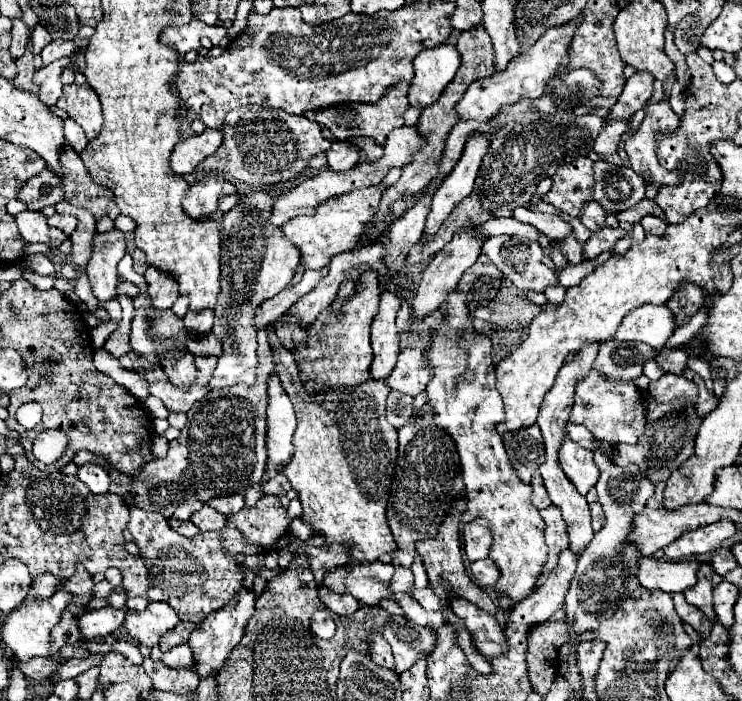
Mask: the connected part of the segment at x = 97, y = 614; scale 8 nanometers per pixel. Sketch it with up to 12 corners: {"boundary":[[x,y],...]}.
{"boundary":[[125,608],[91,610],[79,618],[81,636],[93,640],[123,624]]}

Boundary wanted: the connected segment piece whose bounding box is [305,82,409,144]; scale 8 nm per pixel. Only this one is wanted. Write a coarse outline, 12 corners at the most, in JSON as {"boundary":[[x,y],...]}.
{"boundary":[[407,82],[377,104],[337,104],[305,116],[337,140],[371,136],[385,144],[403,126]]}

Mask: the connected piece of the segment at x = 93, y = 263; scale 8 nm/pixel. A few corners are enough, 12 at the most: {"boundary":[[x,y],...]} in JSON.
{"boundary":[[119,230],[97,234],[87,276],[105,304],[117,294],[117,262],[125,254]]}

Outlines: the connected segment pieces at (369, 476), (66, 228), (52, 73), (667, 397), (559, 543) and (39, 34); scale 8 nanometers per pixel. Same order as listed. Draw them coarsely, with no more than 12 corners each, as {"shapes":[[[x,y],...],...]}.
{"shapes":[[[271,338],[297,412],[301,520],[349,562],[397,550],[385,506],[389,388],[309,394]],[[55,214],[47,222],[71,234],[77,218],[71,214]],[[61,58],[35,72],[39,100],[55,106],[63,84],[59,76],[69,58]],[[665,372],[649,384],[657,402],[687,398],[697,402],[697,386],[685,376]],[[555,504],[541,510],[549,558],[537,586],[557,566],[569,544],[565,520]],[[47,28],[33,30],[33,54],[39,54],[51,42]]]}

